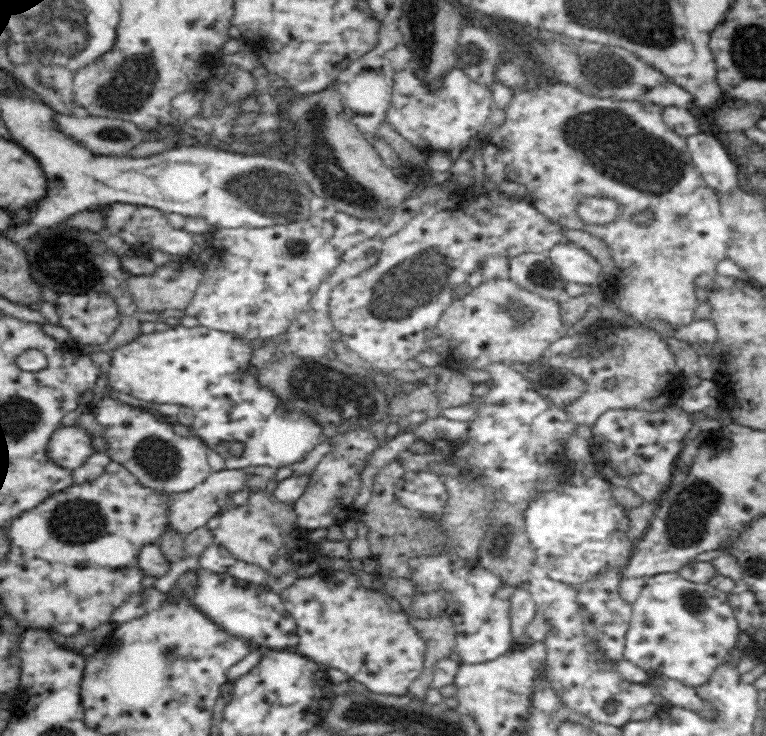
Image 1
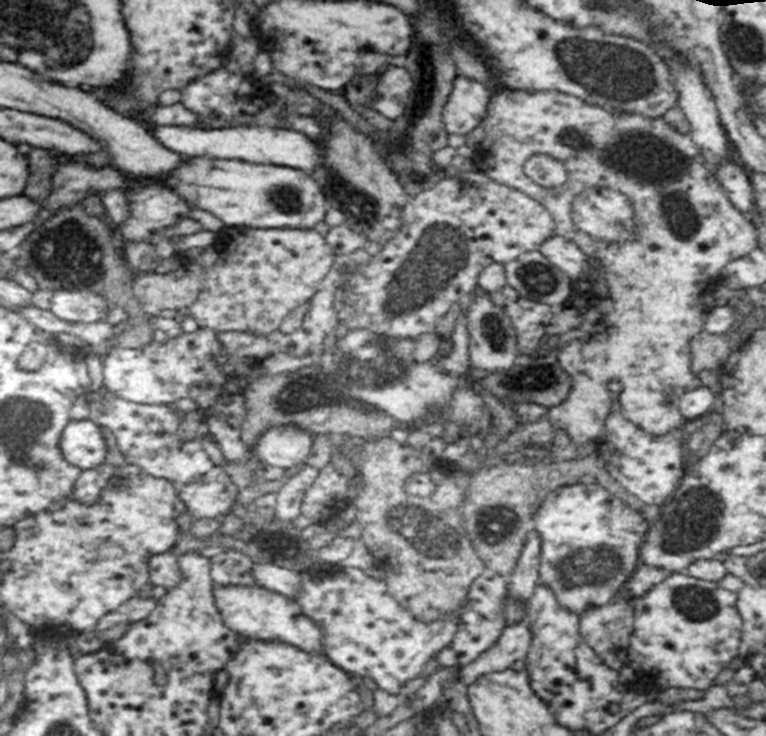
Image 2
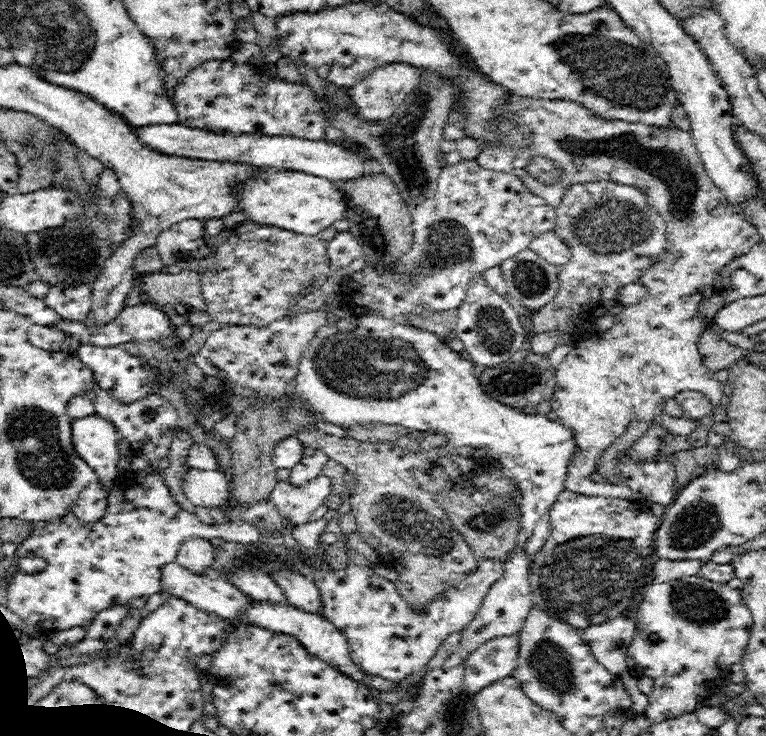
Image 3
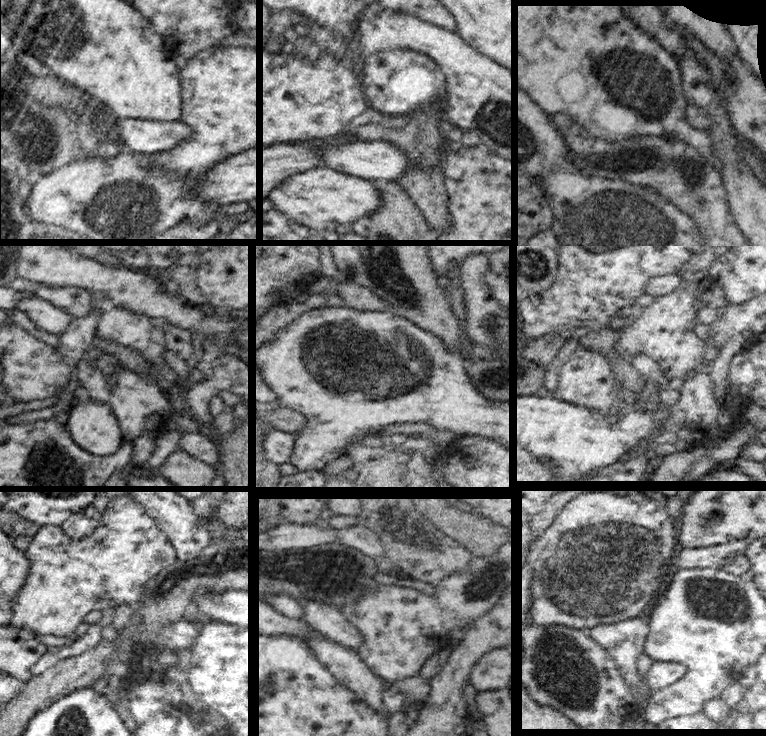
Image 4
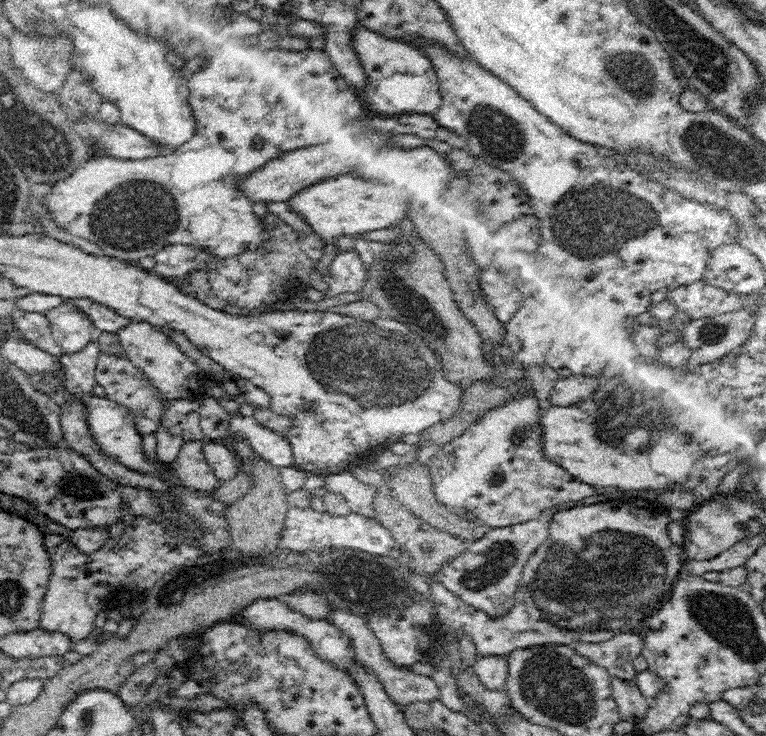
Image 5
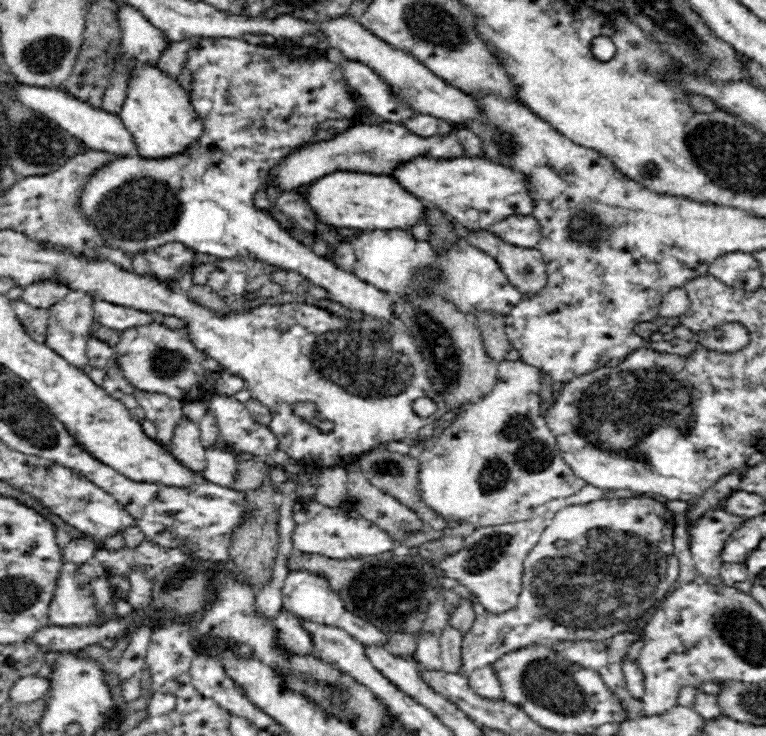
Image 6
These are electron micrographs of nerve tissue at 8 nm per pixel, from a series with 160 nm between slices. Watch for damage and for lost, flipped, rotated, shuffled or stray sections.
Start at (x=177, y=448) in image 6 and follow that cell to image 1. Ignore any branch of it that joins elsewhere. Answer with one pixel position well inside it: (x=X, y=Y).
(x=189, y=511)

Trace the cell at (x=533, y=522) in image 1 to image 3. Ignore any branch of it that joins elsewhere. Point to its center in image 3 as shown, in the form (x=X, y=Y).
(x=600, y=549)

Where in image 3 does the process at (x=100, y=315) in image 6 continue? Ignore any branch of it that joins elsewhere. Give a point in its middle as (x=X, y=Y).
(x=73, y=302)

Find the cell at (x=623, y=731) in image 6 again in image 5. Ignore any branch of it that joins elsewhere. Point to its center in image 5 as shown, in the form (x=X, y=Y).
(x=712, y=735)

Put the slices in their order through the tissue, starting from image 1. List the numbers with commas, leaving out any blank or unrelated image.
1, 2, 3, 4, 5, 6

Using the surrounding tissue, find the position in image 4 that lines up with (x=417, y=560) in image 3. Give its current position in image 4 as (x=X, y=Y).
(x=420, y=568)

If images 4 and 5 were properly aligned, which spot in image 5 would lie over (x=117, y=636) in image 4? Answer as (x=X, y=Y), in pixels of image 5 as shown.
(x=129, y=638)

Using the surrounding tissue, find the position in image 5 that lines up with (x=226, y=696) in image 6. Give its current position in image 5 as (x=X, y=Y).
(x=230, y=699)

